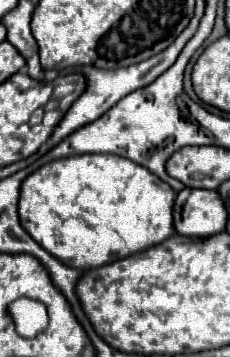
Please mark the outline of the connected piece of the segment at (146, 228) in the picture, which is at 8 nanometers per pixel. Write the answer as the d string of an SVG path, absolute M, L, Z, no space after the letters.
M70 155L42 165L38 171L28 175L20 187L18 215L28 235L44 247L50 255L60 259L64 265L88 271L112 261L140 253L158 243L170 239L174 229L174 207L176 193L160 177L150 173L146 167L122 159L118 155Z

